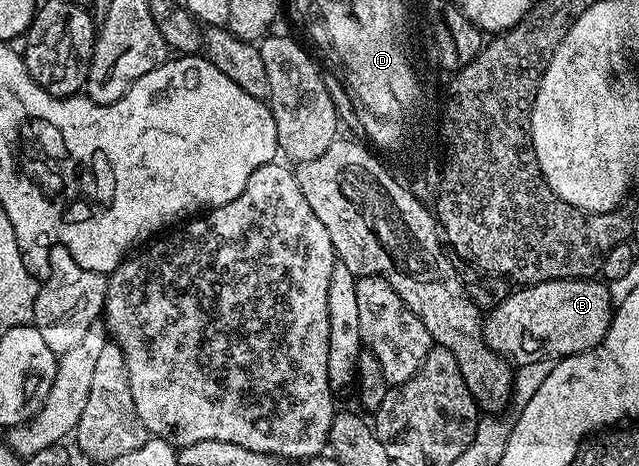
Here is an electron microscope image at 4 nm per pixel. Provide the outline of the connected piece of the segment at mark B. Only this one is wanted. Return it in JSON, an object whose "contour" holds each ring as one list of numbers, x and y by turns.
{"contour":[[603,280,543,281,537,285,517,288,517,290,517,293,516,290,509,292,507,299,502,304,494,306,482,321,484,342,501,357,511,358,517,366,529,365,535,361,543,362,544,357,559,359,592,349,600,344,600,340,606,335,612,322,614,302,608,285]]}

